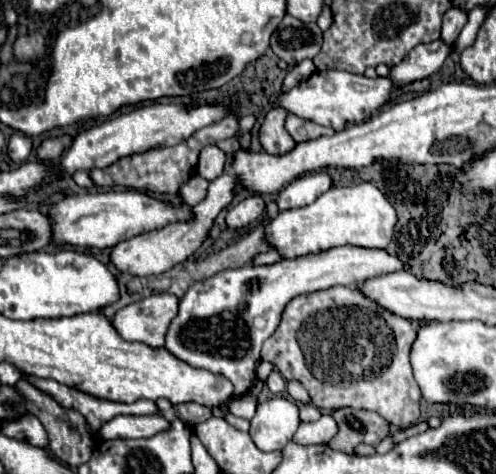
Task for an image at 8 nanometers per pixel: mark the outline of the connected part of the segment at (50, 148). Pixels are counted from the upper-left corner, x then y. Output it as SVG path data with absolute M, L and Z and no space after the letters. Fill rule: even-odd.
M63 134L57 138L46 139L37 149L37 159L40 161L51 161L58 159L65 148L69 148L73 142L71 134Z

